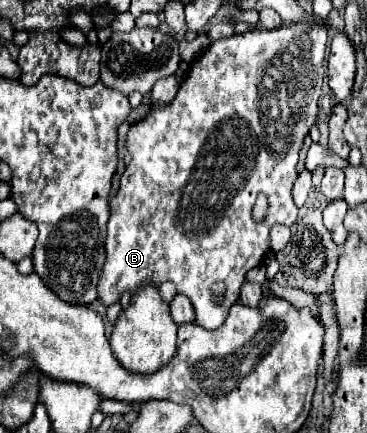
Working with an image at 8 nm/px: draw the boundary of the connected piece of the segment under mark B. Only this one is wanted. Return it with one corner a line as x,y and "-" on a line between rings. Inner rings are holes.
311,18
307,22
281,24
279,28
273,28
273,30
265,30
265,28
257,26
251,32
235,34
231,38
217,40
191,64
185,80
179,86
177,96
167,106
153,108
143,120
129,126
127,138
129,138
131,162
127,164
127,168
121,176
121,186
119,186
117,196
111,200
111,218
109,218
109,226
107,226
107,244
105,244
107,260
105,260
105,268
101,274
101,284
99,284
99,300
105,306
111,306
113,302
117,302
121,292
135,292
137,288
141,288
149,280
153,284
173,282
177,286
177,292
189,296
189,300
193,302
195,312
197,312
197,324
201,324
205,328
219,328
225,322
231,306
239,300
239,288
245,282
245,274
251,268
259,266
269,252
271,226
273,224
293,226
297,220
299,210
291,198
291,188
293,188
293,182
297,178
297,160
299,160
299,150
303,146
303,140
309,134
309,130
317,124
319,98
321,98
321,86
323,86
323,76
325,76
323,60
325,60
325,48
327,48
327,30
329,30
327,20
-
261,192
269,200
269,210
267,210
267,218
263,222
255,222
251,212
253,212
253,204
257,200
257,194
261,194
-
219,280
225,282
227,296
221,304
215,304
211,300
211,286

